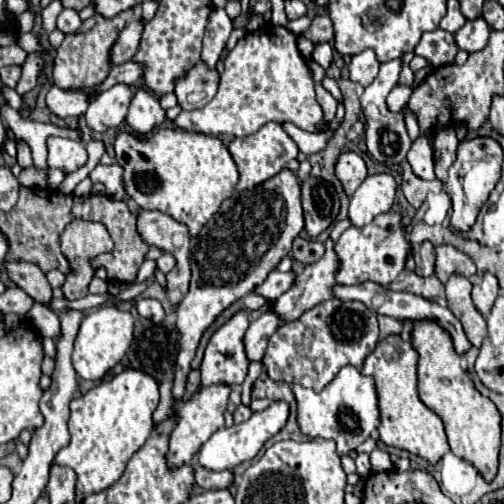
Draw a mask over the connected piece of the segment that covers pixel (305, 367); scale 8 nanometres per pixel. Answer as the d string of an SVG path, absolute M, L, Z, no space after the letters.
M333 297L305 311L299 319L281 325L269 339L263 355L263 367L273 381L283 381L287 385L295 383L321 391L337 377L341 367L361 367L365 357L375 351L377 339L377 313L369 311L359 301L345 303Z

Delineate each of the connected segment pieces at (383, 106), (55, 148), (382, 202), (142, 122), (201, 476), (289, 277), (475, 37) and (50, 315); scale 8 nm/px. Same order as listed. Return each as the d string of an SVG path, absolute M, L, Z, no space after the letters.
M393 59L393 61L387 61L381 65L377 77L373 79L371 85L365 87L363 95L361 95L361 107L363 107L363 115L365 115L365 135L367 135L367 151L371 153L373 159L377 159L379 163L385 163L385 165L399 165L409 147L411 147L411 141L409 141L409 135L407 135L407 127L405 127L405 115L399 111L399 113L393 113L389 111L385 99L387 95L391 93L391 89L399 83L399 75L401 75L401 69L403 69L403 61L401 59Z
M49 137L47 139L49 157L47 163L51 169L61 169L63 173L73 173L87 161L87 151L81 141L67 137Z
M389 173L369 175L351 197L351 205L349 205L351 223L363 227L371 223L379 213L389 211L395 201L395 189L397 183L393 175Z
M139 89L129 105L127 113L129 127L139 135L147 135L163 121L165 121L165 109L159 105L155 95L151 95L145 89Z
M197 465L195 483L201 489L227 489L233 483L233 473L231 471L211 471L211 469Z
M273 269L267 275L267 279L261 285L255 287L255 293L265 297L265 299L277 299L283 291L287 291L287 287L291 287L293 279L295 279L295 273L291 273L291 271L289 273L281 273L281 271Z
M473 19L467 21L457 33L455 33L455 41L459 45L459 49L465 49L467 53L473 51L481 51L487 45L491 29L487 27L485 19Z
M35 303L27 313L27 321L41 337L59 337L59 317L43 303Z

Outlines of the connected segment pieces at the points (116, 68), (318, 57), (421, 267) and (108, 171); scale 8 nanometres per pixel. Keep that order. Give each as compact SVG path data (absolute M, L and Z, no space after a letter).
M127 61L127 63L121 63L121 65L113 65L111 71L109 71L109 75L107 75L107 79L99 87L95 87L95 89L91 89L91 87L79 87L79 89L67 89L67 91L79 91L79 93L85 93L85 95L93 97L93 95L99 95L99 93L111 89L117 83L133 85L137 79L141 79L141 73L143 71L139 71L137 63Z
M319 43L313 51L313 59L323 67L327 69L331 63L333 63L333 47L329 43Z
M425 241L415 253L415 273L421 277L431 277L435 269L435 249L429 241Z
M117 163L113 165L97 165L89 179L93 183L103 183L106 187L106 195L115 200L123 200L127 197L127 191L125 191L125 183L123 183L123 167L119 167Z

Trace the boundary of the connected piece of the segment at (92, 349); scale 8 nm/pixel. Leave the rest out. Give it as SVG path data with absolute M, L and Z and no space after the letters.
M115 305L99 307L85 315L79 335L75 339L73 349L73 367L81 379L97 381L101 379L109 369L113 369L123 355L127 353L129 345L133 341L133 315L127 311L117 309Z

